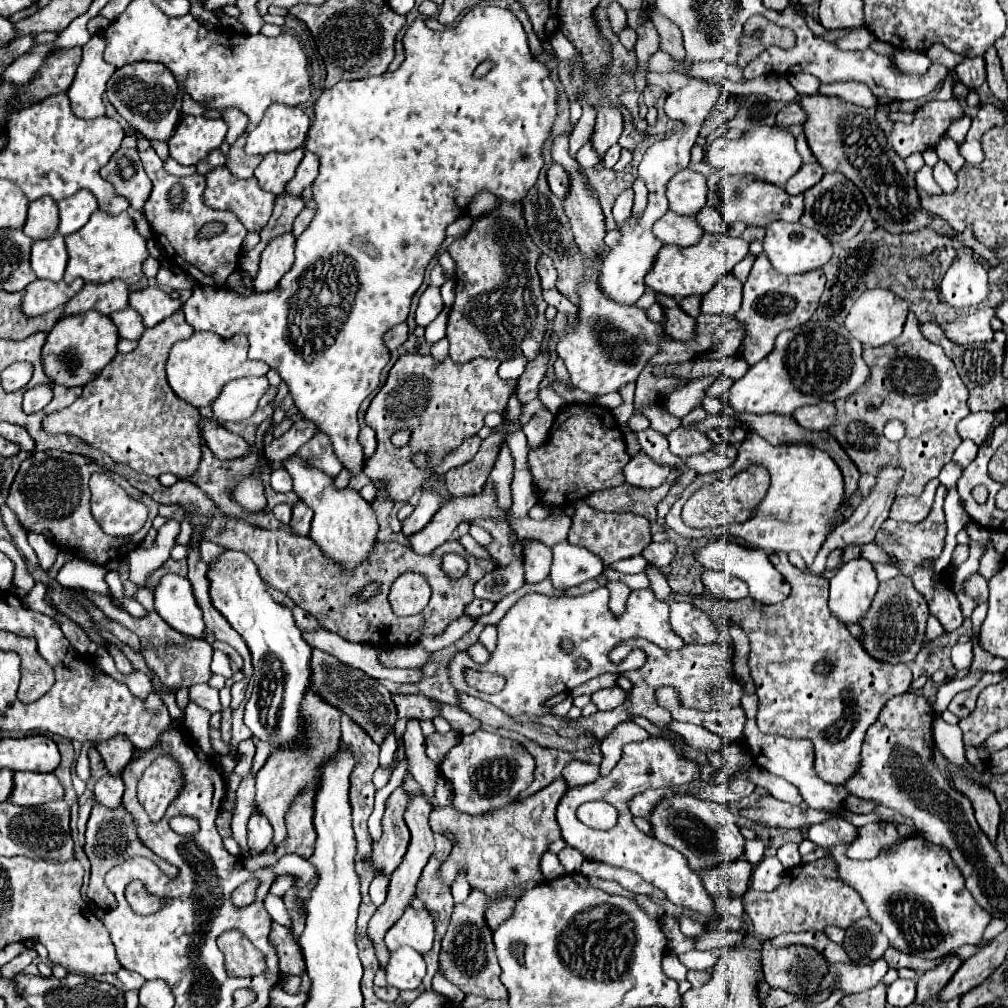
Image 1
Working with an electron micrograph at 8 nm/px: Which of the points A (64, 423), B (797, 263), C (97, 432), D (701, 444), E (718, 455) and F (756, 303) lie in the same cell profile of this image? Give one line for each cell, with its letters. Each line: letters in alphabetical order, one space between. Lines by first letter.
A C
B
D
E
F

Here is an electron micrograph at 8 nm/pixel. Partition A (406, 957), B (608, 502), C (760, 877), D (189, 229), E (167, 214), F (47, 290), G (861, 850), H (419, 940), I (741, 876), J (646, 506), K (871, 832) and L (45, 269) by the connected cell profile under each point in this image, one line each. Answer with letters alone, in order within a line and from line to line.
A
B J
C
D E
F
G K
H
I
L

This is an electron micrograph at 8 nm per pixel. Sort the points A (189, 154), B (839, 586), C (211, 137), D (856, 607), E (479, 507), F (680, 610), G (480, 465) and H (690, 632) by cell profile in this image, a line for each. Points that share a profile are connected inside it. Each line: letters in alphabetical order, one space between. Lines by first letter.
A C
B D
E
F H
G

